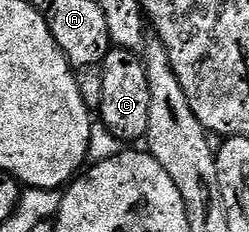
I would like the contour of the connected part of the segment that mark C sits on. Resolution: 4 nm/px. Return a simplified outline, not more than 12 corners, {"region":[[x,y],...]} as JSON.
{"region":[[113,47],[100,64],[100,126],[144,140],[151,89],[142,56]]}

